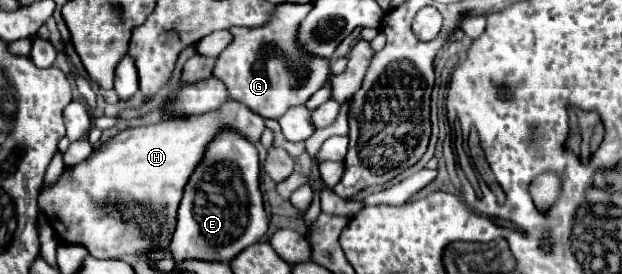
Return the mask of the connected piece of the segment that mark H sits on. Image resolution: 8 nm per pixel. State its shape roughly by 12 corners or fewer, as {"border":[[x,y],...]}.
{"border":[[219,110],[127,128],[41,190],[63,244],[167,250],[207,142],[265,122]]}

